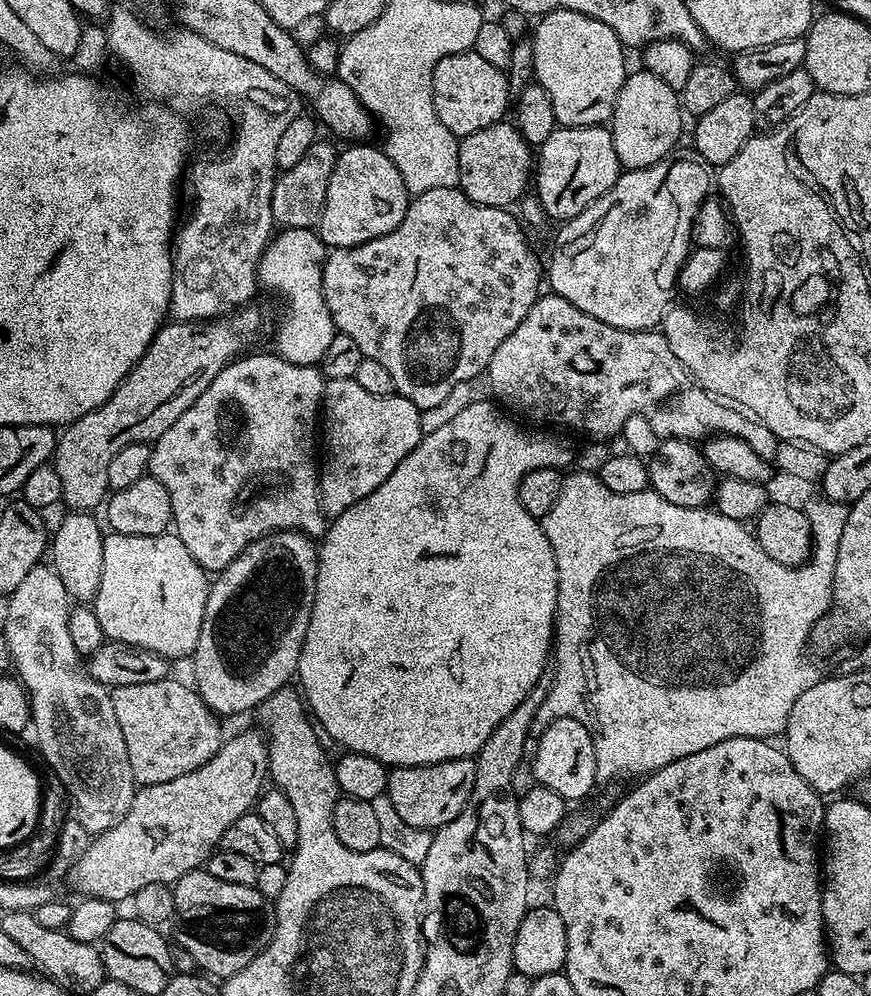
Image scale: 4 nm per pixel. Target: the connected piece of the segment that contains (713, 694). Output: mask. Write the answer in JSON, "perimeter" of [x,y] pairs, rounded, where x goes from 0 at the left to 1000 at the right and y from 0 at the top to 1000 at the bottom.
{"perimeter":[[[683,473],[651,475],[648,478],[645,492],[641,496],[641,504],[636,504],[634,511],[622,520],[625,535],[636,552],[636,564],[641,568],[641,600],[638,601],[638,621],[636,623],[636,670],[638,672],[638,680],[627,697],[627,701],[622,705],[622,709],[618,709],[618,717],[611,726],[611,735],[615,737],[623,735],[627,729],[631,729],[631,725],[636,725],[641,721],[659,721],[664,725],[668,725],[668,729],[673,729],[673,733],[680,739],[680,744],[682,745],[684,781],[689,785],[703,783],[706,779],[738,780],[741,777],[753,775],[760,769],[765,769],[778,761],[788,761],[792,757],[801,757],[801,753],[811,753],[824,745],[837,743],[844,739],[866,739],[869,741],[894,740],[905,729],[905,718],[912,709],[912,705],[916,705],[916,701],[922,695],[930,689],[935,689],[939,682],[936,669],[923,660],[923,646],[925,648],[929,646],[933,629],[946,619],[947,614],[952,613],[955,604],[958,564],[962,560],[962,543],[967,540],[967,531],[971,529],[971,520],[974,519],[975,507],[963,506],[949,500],[943,501],[943,503],[943,506],[927,507],[925,510],[928,522],[933,526],[932,537],[935,539],[935,545],[932,548],[932,557],[918,569],[904,570],[902,568],[898,568],[898,564],[889,564],[889,560],[884,560],[884,556],[879,556],[875,552],[875,548],[868,543],[867,537],[860,531],[858,534],[854,531],[858,529],[851,523],[844,522],[843,520],[834,520],[816,509],[784,510],[783,508],[774,508],[774,504],[765,504],[765,500],[760,500],[754,494],[747,492],[734,494],[732,496],[705,496],[691,486],[688,477]]]}

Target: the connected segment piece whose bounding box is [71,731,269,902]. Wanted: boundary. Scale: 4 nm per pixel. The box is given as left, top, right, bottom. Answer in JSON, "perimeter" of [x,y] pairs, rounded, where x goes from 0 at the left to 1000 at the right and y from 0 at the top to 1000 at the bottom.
{"perimeter":[[[297,734],[294,735],[276,735],[268,743],[258,742],[246,757],[246,761],[241,761],[241,765],[227,769],[227,773],[218,773],[218,777],[209,777],[209,781],[200,781],[196,785],[164,788],[164,790],[157,794],[155,801],[149,805],[149,813],[145,813],[141,821],[131,829],[126,829],[126,833],[114,836],[114,838],[102,846],[101,852],[82,868],[83,888],[92,895],[91,899],[93,901],[107,900],[108,902],[117,902],[118,904],[130,906],[139,906],[138,904],[146,905],[155,896],[163,894],[163,890],[172,890],[172,886],[199,889],[204,882],[209,882],[209,878],[226,874],[226,872],[238,864],[239,860],[251,852],[255,837],[259,837],[259,833],[272,821],[278,821],[278,817],[290,814],[292,808],[297,804],[300,795],[304,794],[305,784],[309,782],[308,744]]]}

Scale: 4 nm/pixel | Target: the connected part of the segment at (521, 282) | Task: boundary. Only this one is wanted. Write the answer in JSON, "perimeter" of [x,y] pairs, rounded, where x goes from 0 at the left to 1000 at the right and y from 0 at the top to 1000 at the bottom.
{"perimeter":[[[527,188],[489,191],[470,200],[466,215],[452,231],[419,245],[401,249],[382,249],[373,256],[372,274],[370,275],[372,302],[377,310],[381,312],[381,321],[386,325],[386,331],[406,339],[406,344],[410,345],[411,351],[416,351],[418,359],[429,359],[429,363],[435,363],[448,374],[448,380],[452,380],[452,388],[458,397],[471,400],[471,404],[475,404],[475,408],[485,412],[503,408],[526,385],[545,383],[545,378],[550,373],[552,377],[559,370],[560,365],[567,359],[567,351],[572,351],[572,347],[576,347],[576,343],[581,343],[581,339],[590,335],[590,331],[602,322],[604,315],[614,307],[621,296],[622,261],[615,258],[615,253],[611,250],[605,235],[607,236],[598,218],[591,212],[583,209],[553,207],[528,192]]]}

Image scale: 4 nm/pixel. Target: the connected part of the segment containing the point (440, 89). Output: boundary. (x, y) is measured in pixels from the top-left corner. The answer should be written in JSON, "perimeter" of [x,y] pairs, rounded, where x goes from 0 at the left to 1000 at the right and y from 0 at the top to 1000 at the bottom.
{"perimeter":[[[545,50],[517,54],[498,66],[496,101],[498,102],[498,110],[503,110],[503,118],[507,122],[507,127],[512,127],[512,131],[520,133],[525,139],[544,135],[564,124],[573,124],[580,119],[579,111],[582,108],[584,111],[586,108],[583,78],[580,69],[563,66],[563,62],[558,62],[558,58],[550,56]]]}

